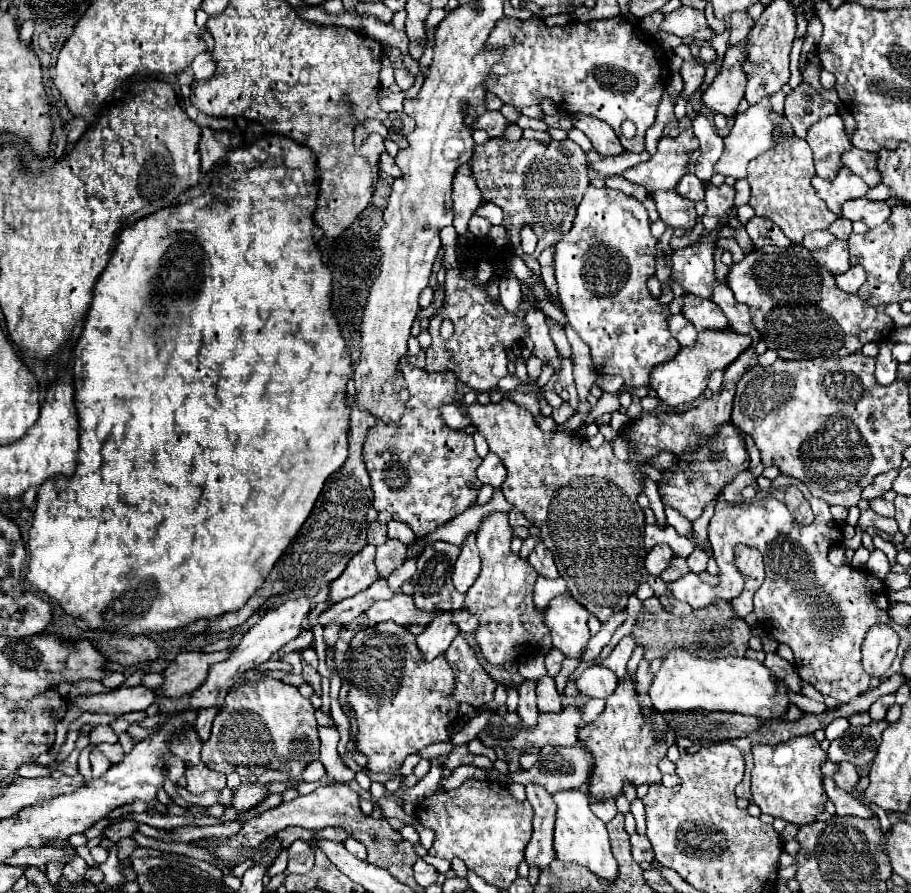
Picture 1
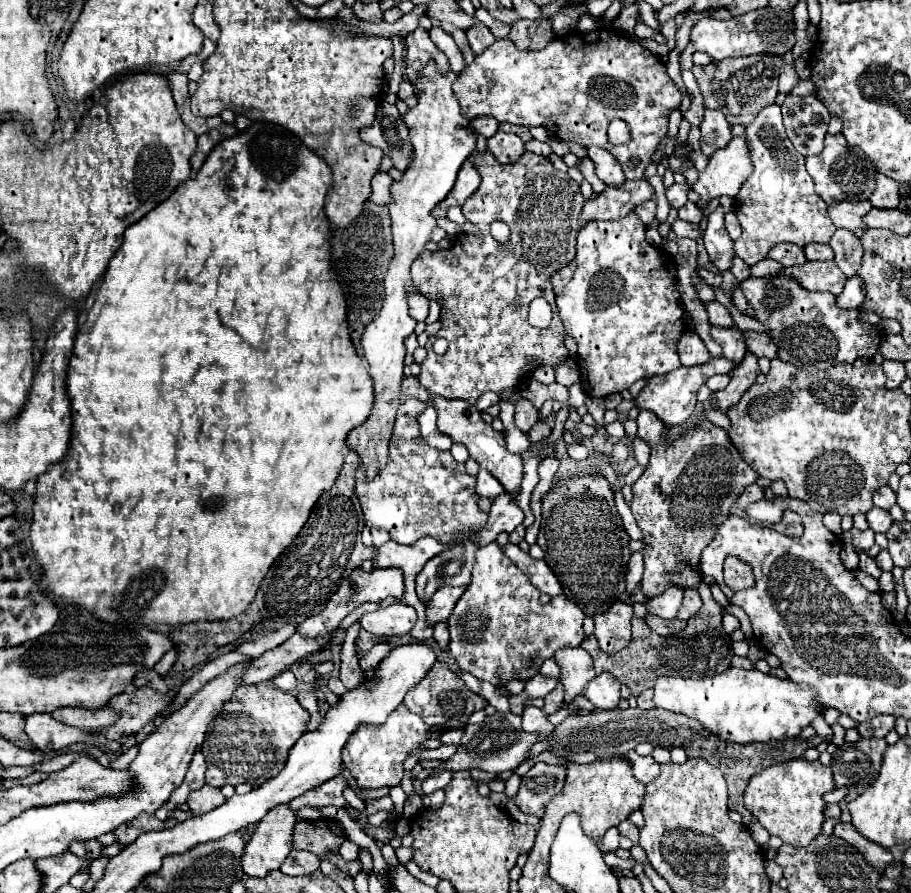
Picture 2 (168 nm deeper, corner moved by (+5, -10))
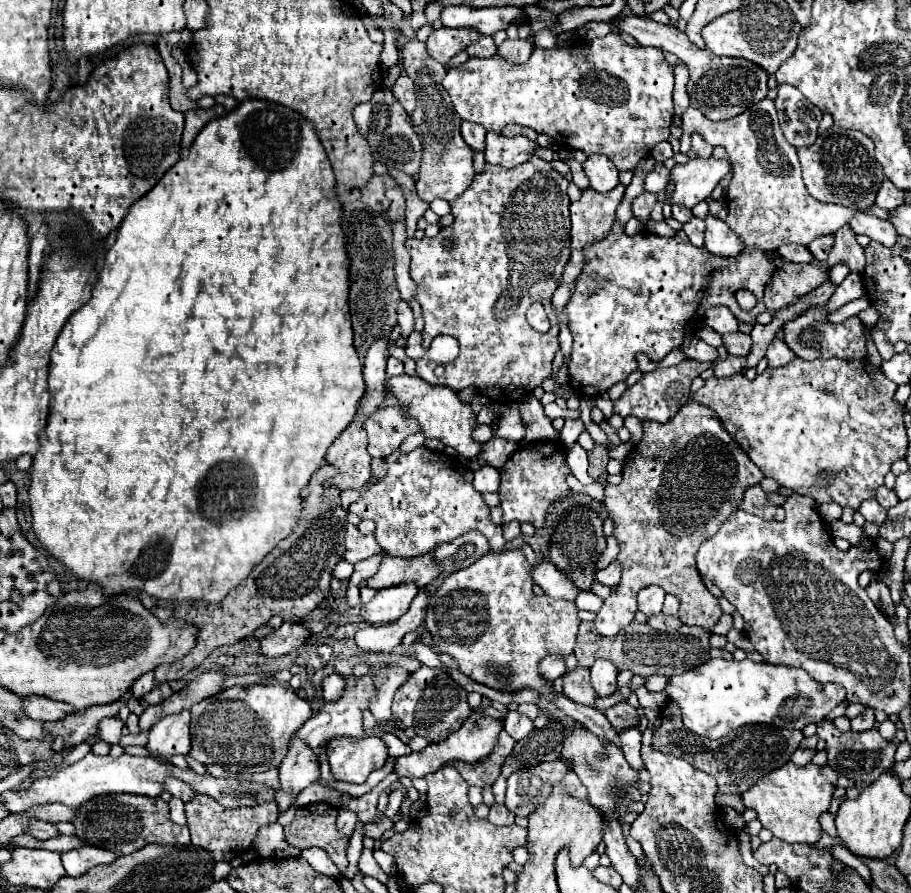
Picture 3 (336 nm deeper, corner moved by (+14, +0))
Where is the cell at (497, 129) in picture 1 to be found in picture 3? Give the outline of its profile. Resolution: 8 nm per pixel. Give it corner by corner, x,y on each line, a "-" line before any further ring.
488,132
484,154
486,154
486,162
490,162
490,164
500,164
504,168
514,168
514,166
526,162
536,146
538,146
536,142
528,140
522,134
514,136
514,138
508,138
504,134

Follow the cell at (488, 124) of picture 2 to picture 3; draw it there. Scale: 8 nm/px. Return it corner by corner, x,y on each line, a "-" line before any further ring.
463,121
461,124
461,135
470,148
474,148
474,150
484,150
484,136
486,136
486,130
484,130
482,126

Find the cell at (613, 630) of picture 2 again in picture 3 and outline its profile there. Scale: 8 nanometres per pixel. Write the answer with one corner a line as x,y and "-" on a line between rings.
694,400
680,408
680,412
674,418
670,418
670,422
660,424
644,420
642,428
642,440
630,450
630,454
624,460
622,482
616,486
606,484
604,490
608,514
616,522
614,536
620,542
618,562
622,564
622,580
614,588
614,592
604,600
602,608
596,612
596,630
602,636
616,636
624,626
628,626
628,622
634,620
636,594
650,584
664,588
668,594
674,594
680,600
678,616
684,624
704,626
710,630
722,616
722,608
716,596
712,596
702,584
702,578
696,570
696,552
700,544
720,528
724,518
738,510
740,494
744,494
748,486
758,484
764,478
764,474
724,430
716,414

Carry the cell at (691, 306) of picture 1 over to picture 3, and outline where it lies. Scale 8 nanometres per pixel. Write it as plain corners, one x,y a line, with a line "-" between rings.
730,332
730,334
724,334
722,336
724,340
724,348
728,350
728,354
732,356
746,356
748,350
750,350
750,334
744,334
744,332

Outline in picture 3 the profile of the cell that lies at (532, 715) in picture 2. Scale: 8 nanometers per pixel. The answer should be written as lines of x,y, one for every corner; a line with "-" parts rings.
514,710
514,712
508,712
504,716
504,730
514,740
522,740
522,738
526,738
534,730
534,722
528,716
524,716
518,710

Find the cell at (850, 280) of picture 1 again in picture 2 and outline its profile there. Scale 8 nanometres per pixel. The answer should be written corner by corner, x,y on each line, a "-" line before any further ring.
853,276
847,280
845,284
845,290
837,296
837,306
839,308
859,308
865,300
865,286
863,286
863,280
859,276

